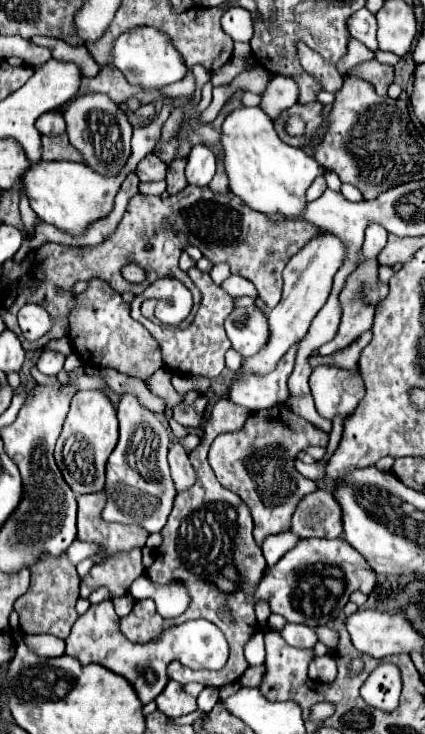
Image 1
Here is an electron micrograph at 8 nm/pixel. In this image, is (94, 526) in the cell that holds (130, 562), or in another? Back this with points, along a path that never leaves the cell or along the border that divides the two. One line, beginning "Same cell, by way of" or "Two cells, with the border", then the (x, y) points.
Two cells, with the border (94, 564), (106, 563), (111, 557), (128, 553), (135, 548), (142, 548)

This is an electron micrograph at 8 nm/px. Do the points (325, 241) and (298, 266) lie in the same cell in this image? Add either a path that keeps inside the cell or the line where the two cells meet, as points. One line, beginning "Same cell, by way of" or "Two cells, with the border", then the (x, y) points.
Same cell, by way of (315, 244)

